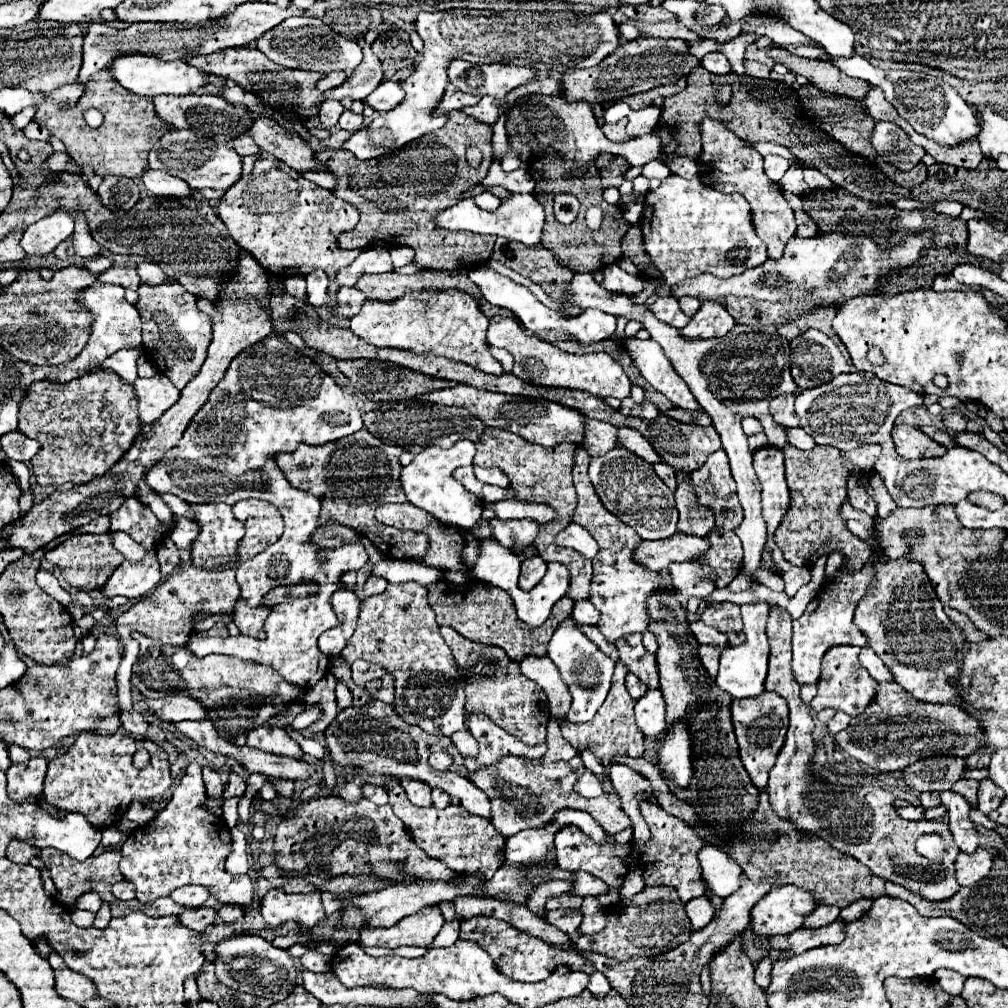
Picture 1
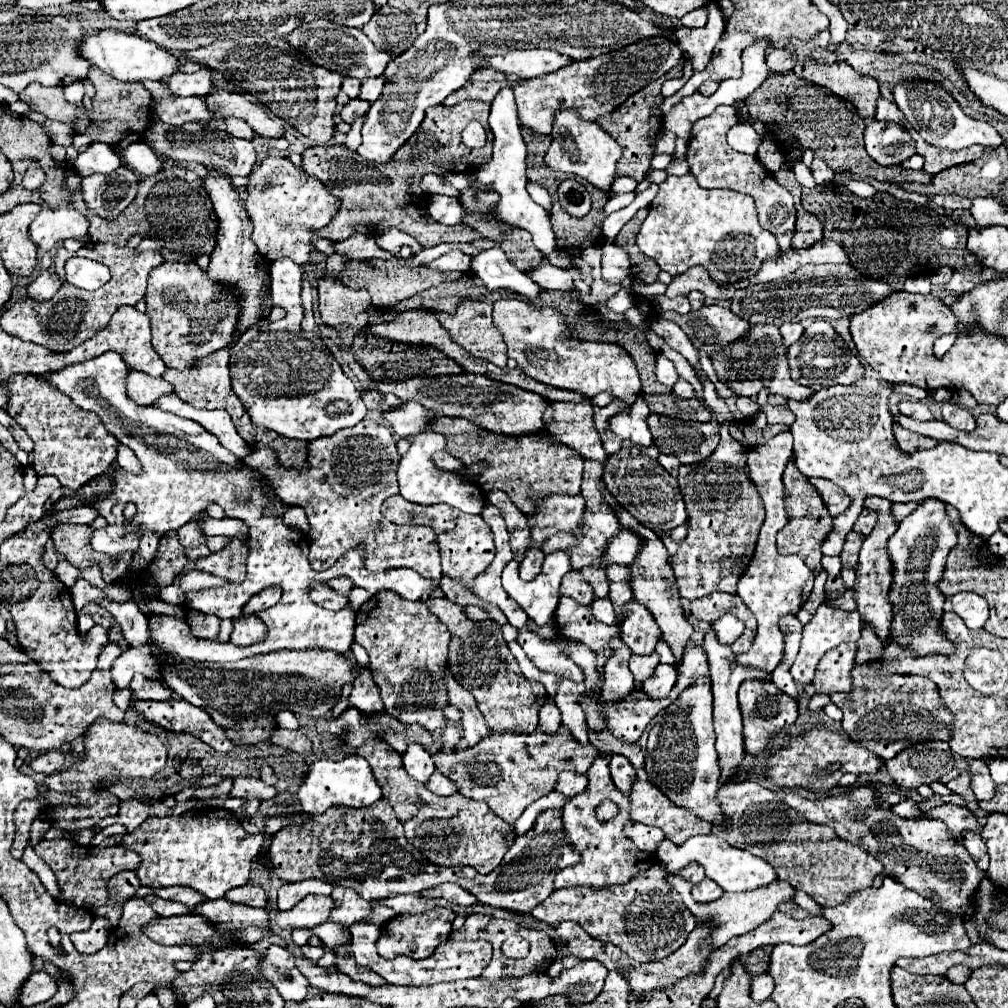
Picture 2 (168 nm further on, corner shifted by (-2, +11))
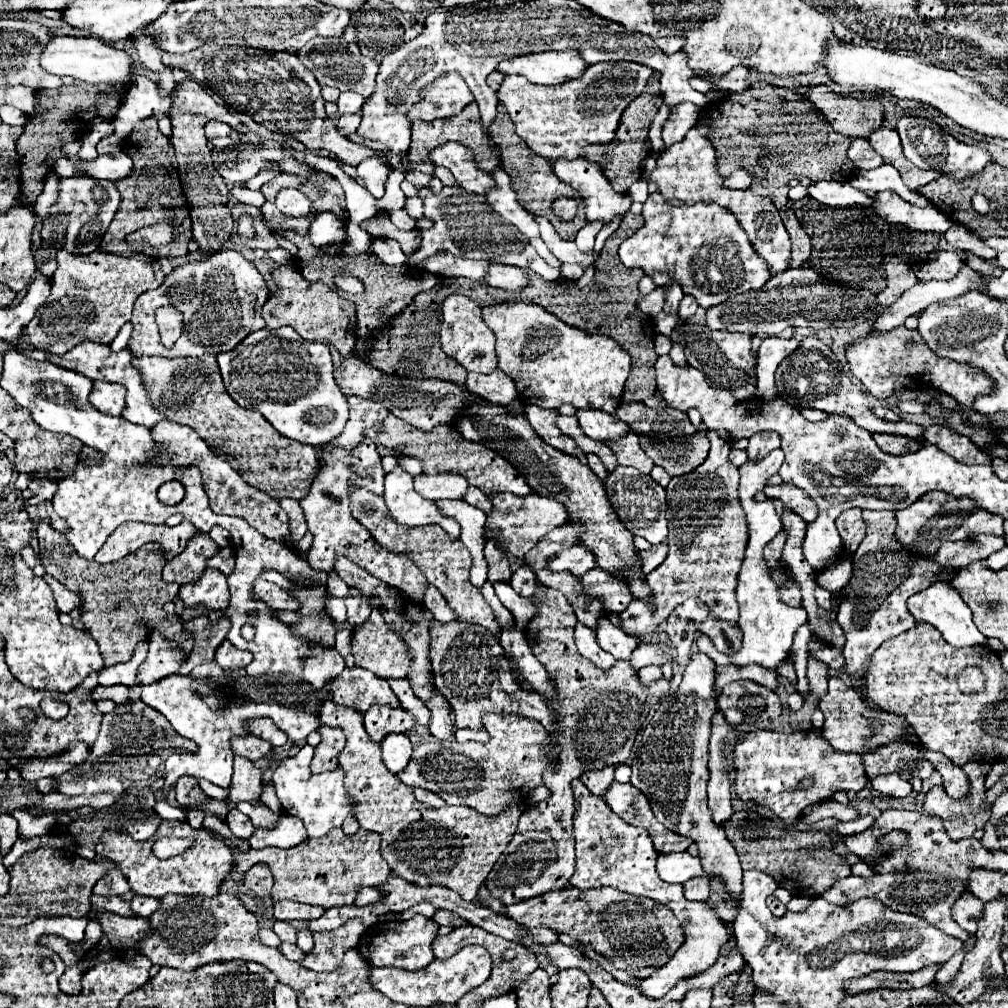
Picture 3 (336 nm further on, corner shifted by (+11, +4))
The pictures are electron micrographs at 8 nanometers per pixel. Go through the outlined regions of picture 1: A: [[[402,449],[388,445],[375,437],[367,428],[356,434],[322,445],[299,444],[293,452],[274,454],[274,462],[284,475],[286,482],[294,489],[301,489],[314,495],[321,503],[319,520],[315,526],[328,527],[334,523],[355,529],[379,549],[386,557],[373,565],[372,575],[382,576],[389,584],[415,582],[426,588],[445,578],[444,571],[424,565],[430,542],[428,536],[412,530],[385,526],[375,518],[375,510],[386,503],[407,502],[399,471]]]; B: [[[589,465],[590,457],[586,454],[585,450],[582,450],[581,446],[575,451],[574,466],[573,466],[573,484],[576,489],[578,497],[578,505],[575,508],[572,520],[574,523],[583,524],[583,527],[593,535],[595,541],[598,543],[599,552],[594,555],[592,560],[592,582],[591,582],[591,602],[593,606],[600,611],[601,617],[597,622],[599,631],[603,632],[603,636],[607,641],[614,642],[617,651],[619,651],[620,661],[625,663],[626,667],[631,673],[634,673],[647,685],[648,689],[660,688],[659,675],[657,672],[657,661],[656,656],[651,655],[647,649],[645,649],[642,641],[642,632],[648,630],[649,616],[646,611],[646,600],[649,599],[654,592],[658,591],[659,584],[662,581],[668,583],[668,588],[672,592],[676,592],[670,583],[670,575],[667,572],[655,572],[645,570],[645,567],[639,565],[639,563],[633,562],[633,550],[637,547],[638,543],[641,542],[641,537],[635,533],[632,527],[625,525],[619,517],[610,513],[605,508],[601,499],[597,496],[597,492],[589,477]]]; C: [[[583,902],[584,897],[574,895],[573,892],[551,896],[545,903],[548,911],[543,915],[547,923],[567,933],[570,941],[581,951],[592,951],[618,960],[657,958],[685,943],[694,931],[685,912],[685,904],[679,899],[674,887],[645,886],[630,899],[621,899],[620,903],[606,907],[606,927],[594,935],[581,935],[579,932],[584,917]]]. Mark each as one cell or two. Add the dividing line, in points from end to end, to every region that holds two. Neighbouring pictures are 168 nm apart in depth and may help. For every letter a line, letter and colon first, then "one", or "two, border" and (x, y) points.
A: two, border (386, 558), (404, 560), (422, 561)
B: two, border (641, 632), (624, 634), (614, 642)
C: two, border (581, 908), (572, 907), (570, 909), (548, 910)

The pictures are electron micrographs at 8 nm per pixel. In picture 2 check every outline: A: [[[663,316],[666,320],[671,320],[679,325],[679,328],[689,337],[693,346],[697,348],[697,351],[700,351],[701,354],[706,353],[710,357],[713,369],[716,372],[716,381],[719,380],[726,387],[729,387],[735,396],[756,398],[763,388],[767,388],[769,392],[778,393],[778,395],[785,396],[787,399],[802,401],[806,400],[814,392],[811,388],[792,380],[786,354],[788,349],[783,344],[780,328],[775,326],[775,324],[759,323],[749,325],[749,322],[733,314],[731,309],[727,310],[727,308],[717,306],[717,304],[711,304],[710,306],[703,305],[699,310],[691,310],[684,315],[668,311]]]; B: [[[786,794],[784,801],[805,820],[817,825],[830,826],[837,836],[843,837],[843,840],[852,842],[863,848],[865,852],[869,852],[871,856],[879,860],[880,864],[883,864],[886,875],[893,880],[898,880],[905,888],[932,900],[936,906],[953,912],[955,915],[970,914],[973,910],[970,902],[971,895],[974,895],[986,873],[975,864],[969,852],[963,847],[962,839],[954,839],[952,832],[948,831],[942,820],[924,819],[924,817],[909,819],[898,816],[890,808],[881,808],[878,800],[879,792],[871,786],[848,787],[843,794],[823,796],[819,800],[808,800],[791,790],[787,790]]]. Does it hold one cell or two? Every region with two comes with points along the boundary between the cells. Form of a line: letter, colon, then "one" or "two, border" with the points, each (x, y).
A: two, border (750, 325), (739, 339), (726, 343), (709, 356)
B: one

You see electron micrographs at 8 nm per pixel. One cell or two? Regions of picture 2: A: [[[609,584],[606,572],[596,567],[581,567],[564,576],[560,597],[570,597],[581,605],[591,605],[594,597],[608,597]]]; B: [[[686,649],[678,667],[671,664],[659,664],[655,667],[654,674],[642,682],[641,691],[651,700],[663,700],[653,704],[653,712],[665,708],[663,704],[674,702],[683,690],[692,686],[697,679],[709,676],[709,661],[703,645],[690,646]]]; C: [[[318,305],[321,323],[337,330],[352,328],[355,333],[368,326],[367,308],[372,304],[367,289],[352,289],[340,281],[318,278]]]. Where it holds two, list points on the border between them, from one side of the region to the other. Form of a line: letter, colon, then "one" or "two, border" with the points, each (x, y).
A: two, border (579, 570), (581, 576), (592, 589), (594, 596)
B: two, border (676, 667), (675, 683), (667, 698)
C: one

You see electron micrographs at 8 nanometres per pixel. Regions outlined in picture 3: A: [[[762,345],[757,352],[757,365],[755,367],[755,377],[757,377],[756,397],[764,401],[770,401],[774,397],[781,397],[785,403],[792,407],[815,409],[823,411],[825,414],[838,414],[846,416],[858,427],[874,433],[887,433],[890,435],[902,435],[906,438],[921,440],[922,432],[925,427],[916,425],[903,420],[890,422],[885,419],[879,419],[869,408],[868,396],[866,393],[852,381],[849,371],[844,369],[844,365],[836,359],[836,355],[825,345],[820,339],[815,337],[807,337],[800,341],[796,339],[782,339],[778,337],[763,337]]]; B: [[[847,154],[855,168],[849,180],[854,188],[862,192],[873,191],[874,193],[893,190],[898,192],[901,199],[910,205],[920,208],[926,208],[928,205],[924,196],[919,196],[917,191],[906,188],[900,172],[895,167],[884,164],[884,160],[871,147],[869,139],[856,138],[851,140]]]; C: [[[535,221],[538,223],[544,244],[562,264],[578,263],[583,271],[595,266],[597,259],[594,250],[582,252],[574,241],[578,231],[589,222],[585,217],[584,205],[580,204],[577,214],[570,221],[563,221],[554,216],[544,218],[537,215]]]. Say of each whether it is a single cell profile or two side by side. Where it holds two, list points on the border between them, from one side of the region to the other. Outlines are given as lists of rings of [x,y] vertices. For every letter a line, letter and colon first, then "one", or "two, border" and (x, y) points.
A: two, border (801, 343), (775, 369), (774, 382), (777, 395)
B: two, border (883, 164), (871, 169), (855, 168)
C: two, border (548, 218), (547, 220), (559, 236), (573, 241)

